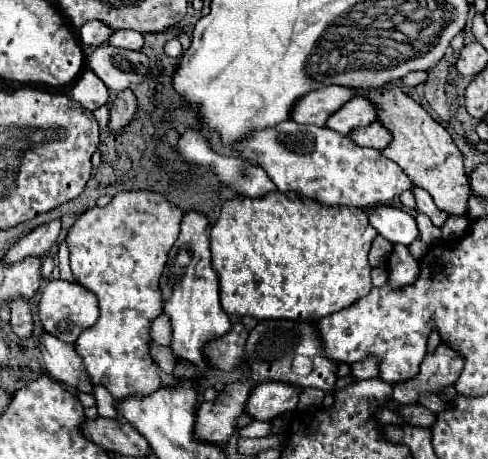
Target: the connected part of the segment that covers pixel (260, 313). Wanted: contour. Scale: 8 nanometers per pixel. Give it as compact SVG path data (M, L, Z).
M273 191L273 193L267 193L265 197L259 197L259 199L251 199L251 197L237 197L237 199L231 199L223 205L221 209L221 215L217 219L217 223L213 225L211 229L211 253L213 253L213 267L215 271L219 273L219 285L221 285L221 305L223 305L223 311L229 315L229 317L255 317L259 321L263 319L289 319L289 321L317 321L321 317L327 317L335 311L341 311L349 305L353 305L355 301L359 301L361 297L365 297L369 291L371 291L371 267L369 267L369 261L367 261L367 253L369 253L369 247L373 243L373 239L377 237L375 229L371 229L369 221L367 221L367 215L363 209L355 209L355 207L327 207L327 205L321 205L319 201L311 199L311 197L303 197L303 195L297 195L297 193L279 193L279 191Z

